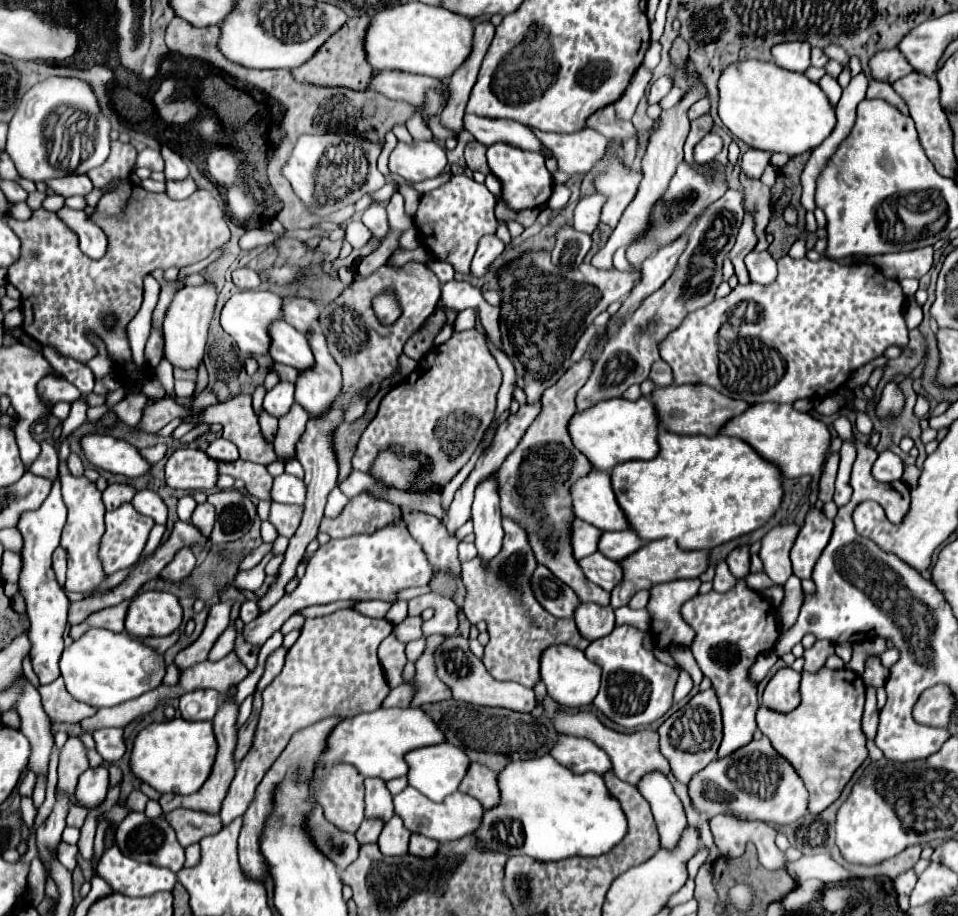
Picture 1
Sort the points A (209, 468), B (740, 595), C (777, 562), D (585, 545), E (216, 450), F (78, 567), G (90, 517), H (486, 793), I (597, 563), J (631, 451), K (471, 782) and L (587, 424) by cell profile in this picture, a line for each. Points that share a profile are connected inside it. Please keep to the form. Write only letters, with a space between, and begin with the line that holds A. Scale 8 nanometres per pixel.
A
B
C
D
E
F G
H K
I
J L

